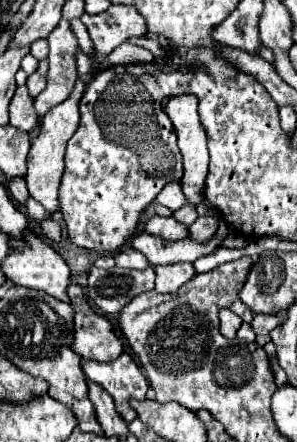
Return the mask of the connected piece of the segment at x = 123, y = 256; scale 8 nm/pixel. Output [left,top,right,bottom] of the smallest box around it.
[114,246,150,270]

